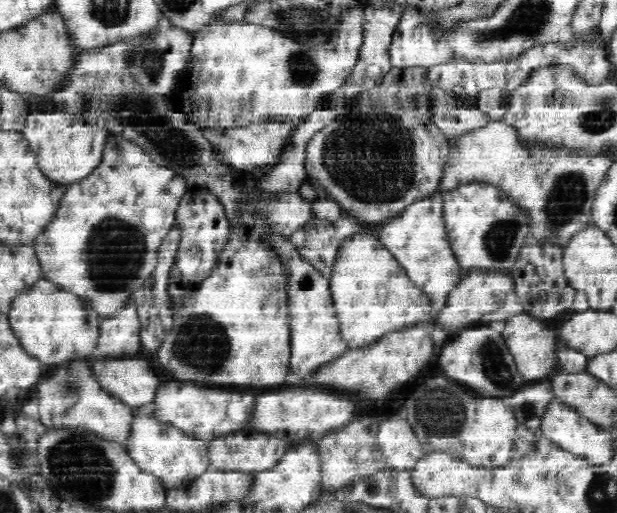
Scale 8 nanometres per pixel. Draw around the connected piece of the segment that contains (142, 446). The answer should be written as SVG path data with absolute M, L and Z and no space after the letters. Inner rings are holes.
M145 403L144 411L136 413L130 423L126 446L130 457L146 472L153 473L163 482L165 488L184 486L191 477L200 475L207 470L209 465L209 442L195 434L188 434L178 425L164 421L159 417L159 403ZM149 406L149 409L148 409Z

